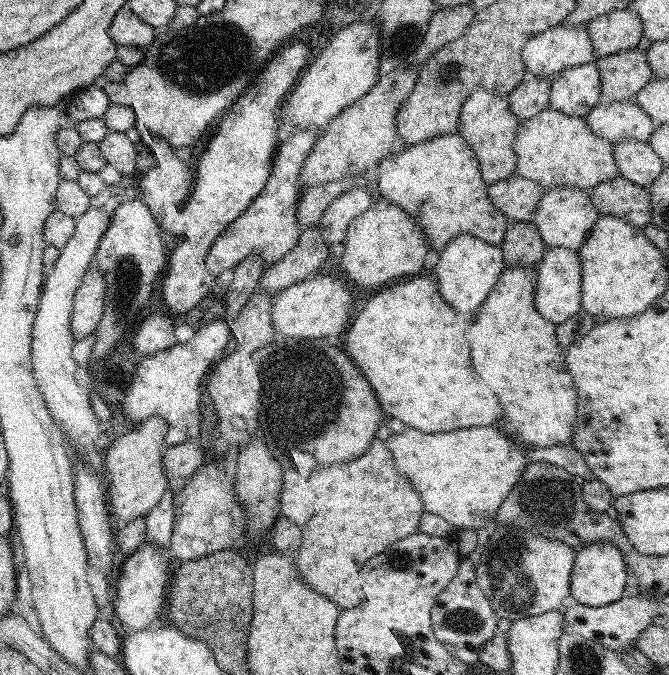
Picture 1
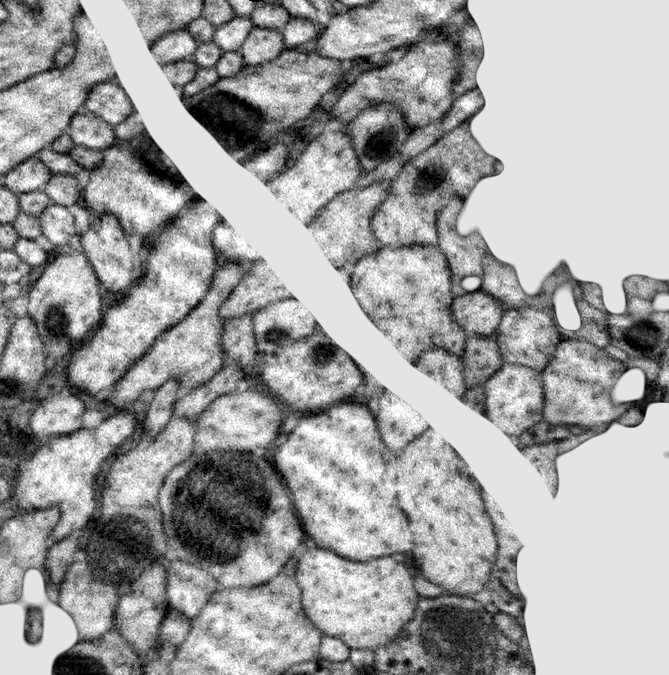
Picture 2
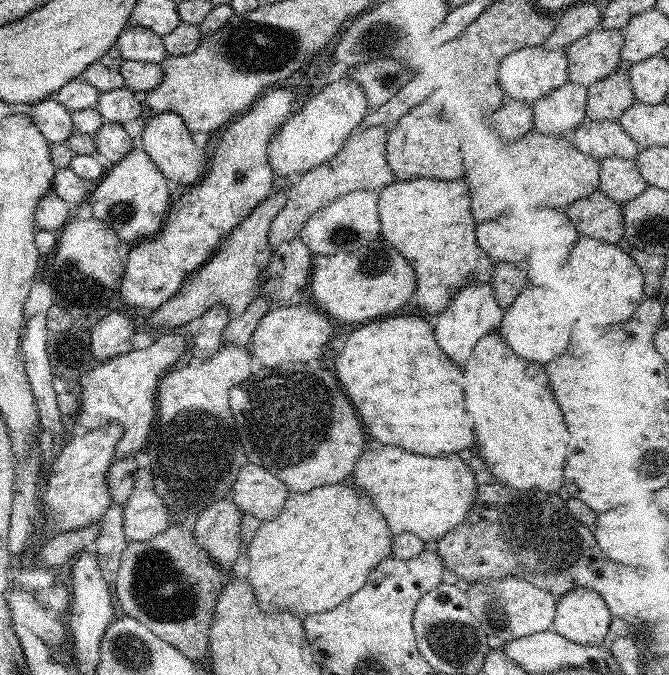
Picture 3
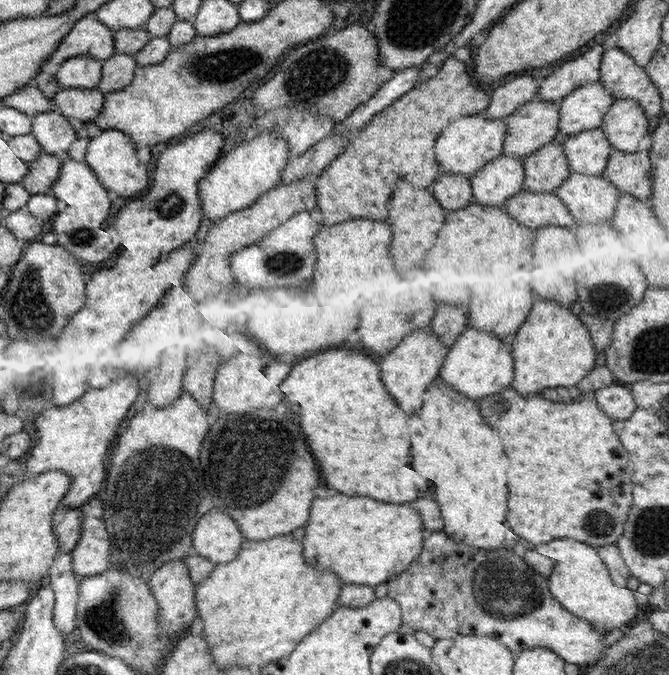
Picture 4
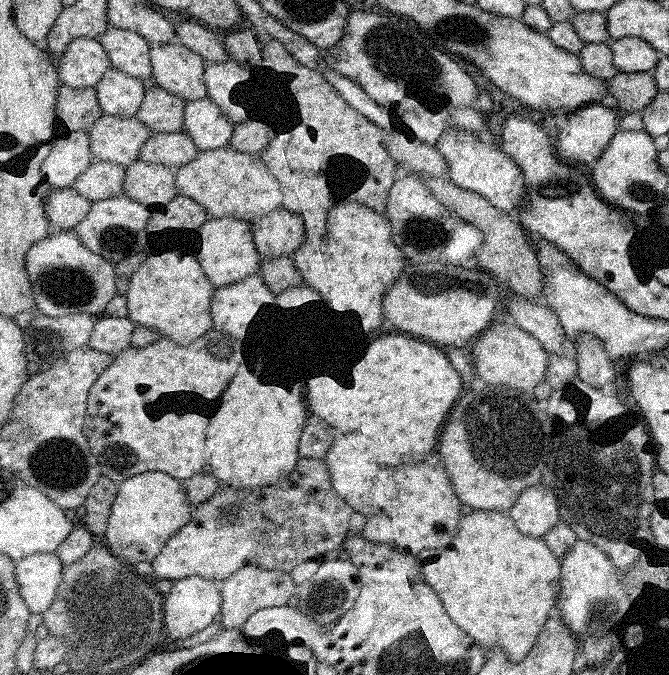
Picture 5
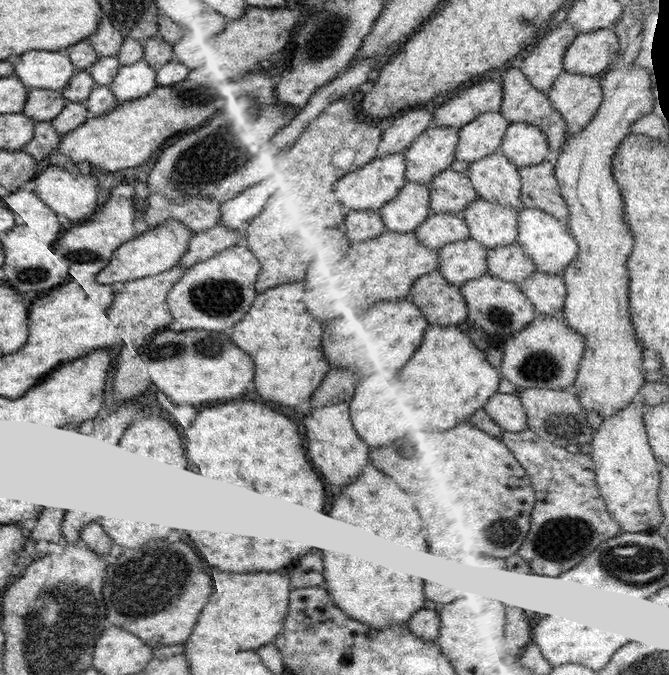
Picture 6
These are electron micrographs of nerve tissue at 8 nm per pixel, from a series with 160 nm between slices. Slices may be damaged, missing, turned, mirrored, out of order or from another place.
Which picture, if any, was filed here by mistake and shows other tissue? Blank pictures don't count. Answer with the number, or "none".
none

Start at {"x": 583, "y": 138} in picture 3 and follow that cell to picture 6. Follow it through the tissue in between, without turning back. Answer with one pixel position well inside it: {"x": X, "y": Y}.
{"x": 441, "y": 228}

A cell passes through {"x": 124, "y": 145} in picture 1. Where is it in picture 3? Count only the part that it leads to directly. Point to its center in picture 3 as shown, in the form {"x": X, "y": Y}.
{"x": 112, "y": 140}

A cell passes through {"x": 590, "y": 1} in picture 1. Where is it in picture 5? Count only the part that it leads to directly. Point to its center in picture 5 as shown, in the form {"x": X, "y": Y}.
{"x": 194, "y": 37}

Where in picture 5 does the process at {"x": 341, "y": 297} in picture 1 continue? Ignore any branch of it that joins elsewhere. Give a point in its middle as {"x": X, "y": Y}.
{"x": 508, "y": 355}

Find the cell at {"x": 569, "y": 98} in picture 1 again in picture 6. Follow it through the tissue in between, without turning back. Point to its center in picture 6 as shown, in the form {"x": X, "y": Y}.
{"x": 411, "y": 208}

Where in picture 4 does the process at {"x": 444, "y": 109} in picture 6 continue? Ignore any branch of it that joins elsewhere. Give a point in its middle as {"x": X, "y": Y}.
{"x": 585, "y": 70}

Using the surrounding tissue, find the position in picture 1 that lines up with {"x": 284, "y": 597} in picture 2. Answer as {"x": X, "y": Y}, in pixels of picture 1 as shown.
{"x": 368, "y": 478}

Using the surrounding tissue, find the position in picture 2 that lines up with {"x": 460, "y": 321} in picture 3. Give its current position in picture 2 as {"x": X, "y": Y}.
{"x": 395, "y": 423}

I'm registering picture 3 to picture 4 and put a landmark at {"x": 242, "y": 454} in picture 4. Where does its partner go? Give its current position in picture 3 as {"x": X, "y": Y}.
{"x": 272, "y": 415}

